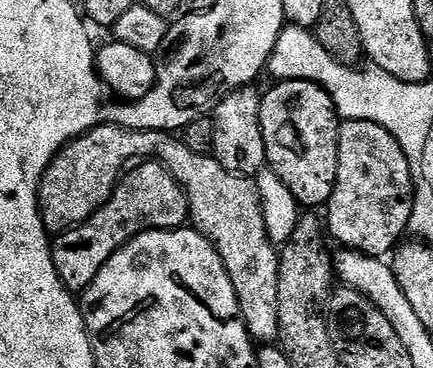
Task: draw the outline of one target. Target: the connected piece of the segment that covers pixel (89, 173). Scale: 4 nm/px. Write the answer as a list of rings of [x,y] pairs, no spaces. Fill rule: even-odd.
[[[105,122],[90,129],[84,136],[79,136],[77,140],[69,142],[50,162],[40,180],[40,217],[45,230],[50,234],[59,234],[76,227],[83,220],[90,219],[111,198],[125,169],[133,162],[140,162],[145,158],[151,158],[162,165],[182,186],[188,199],[191,227],[202,233],[214,246],[218,258],[222,258],[222,266],[226,266],[226,274],[234,286],[240,317],[244,319],[249,336],[256,342],[275,341],[279,334],[280,257],[277,245],[272,244],[266,234],[266,218],[262,218],[262,202],[255,179],[228,172],[211,154],[194,154],[194,150],[190,150],[190,146],[186,146],[179,135],[170,132],[135,132],[132,128],[122,128],[118,124]]]

